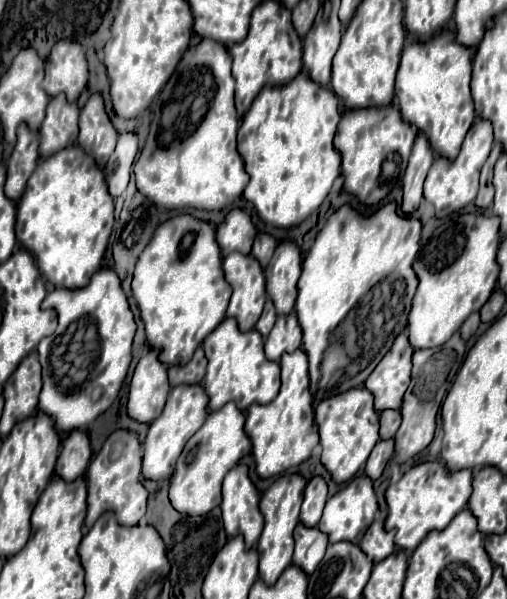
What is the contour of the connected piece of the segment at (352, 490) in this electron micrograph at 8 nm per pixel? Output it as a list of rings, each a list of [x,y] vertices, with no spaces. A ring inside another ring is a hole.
[[[359,475],[359,477],[351,479],[347,485],[343,485],[343,489],[339,489],[335,495],[331,495],[327,499],[325,509],[323,509],[323,517],[321,517],[317,527],[323,533],[329,535],[329,541],[353,541],[353,543],[359,543],[363,533],[367,531],[367,527],[373,523],[377,509],[379,509],[379,505],[377,505],[377,497],[375,497],[371,479],[367,475]]]

